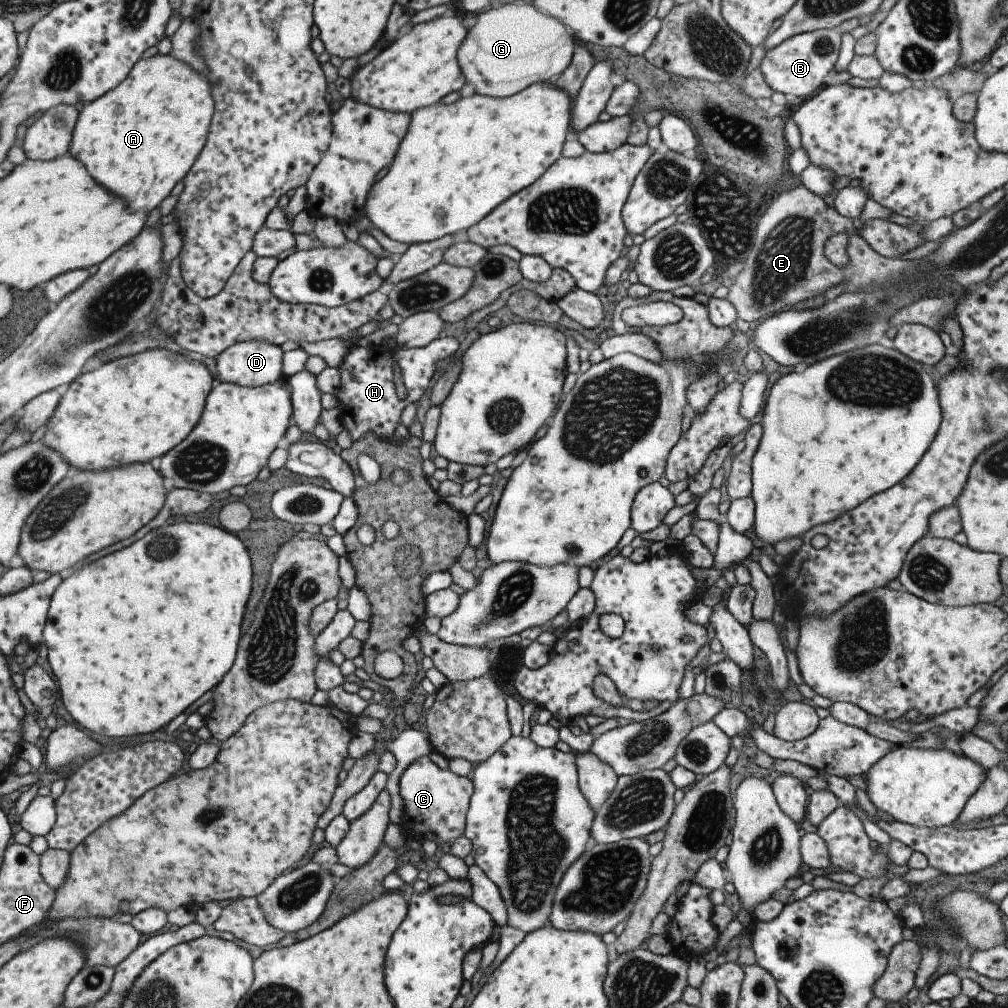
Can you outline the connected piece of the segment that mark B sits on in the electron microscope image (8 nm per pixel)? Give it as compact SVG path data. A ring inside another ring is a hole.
M835 28L795 34L764 52L759 62L759 72L772 91L781 92L790 98L811 97L825 85L823 78L835 64L840 42L841 35Z

